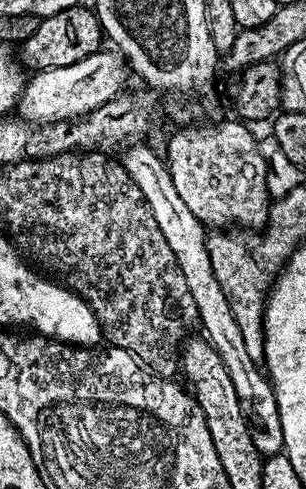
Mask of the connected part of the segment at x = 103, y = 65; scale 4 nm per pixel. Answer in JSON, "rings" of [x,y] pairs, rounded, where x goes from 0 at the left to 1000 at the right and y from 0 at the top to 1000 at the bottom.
{"rings":[[[324,106],[275,115],[248,131],[209,139],[127,143],[95,153],[72,192],[59,198],[56,239],[101,254],[160,254],[167,249],[229,249],[297,233],[314,221],[353,213],[402,190],[418,135],[382,108]]]}

